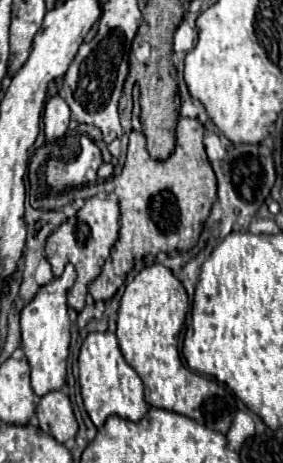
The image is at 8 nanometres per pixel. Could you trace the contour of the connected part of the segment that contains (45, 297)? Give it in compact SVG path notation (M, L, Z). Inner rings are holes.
M73 265L65 267L65 273L43 285L33 297L33 301L21 311L21 347L25 351L27 363L31 367L31 387L35 395L43 397L49 391L59 391L65 383L67 355L69 355L69 313L67 313L67 293L75 283Z

